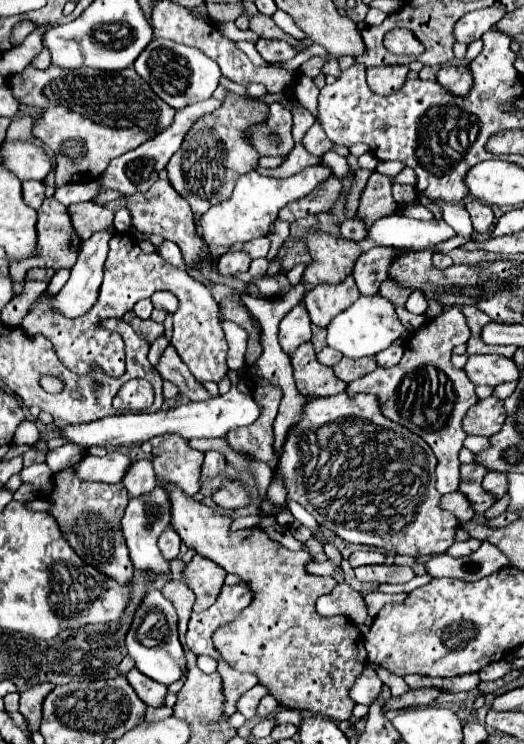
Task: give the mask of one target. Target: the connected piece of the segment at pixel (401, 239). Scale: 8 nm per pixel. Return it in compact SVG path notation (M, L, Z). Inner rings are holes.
M389 215L377 219L369 227L365 239L381 247L427 249L453 235L455 231L445 221L437 221L437 219L419 221L405 215Z

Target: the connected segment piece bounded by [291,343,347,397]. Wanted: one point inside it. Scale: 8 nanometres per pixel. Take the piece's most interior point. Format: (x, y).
(312, 378)

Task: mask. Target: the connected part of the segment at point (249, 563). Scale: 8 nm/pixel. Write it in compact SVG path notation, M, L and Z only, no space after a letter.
M167 485L167 489L171 491L173 507L171 527L183 543L227 573L237 575L253 593L251 603L239 613L235 623L215 631L215 649L233 669L257 675L259 685L267 687L281 707L311 711L333 721L349 719L355 707L349 691L367 665L365 639L345 615L321 617L315 609L315 601L331 593L337 581L307 573L305 567L313 561L311 553L283 547L261 527L233 531L231 517L215 513L215 509L183 495L177 487Z

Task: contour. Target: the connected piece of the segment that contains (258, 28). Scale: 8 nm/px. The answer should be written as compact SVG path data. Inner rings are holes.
M257 15L255 19L251 19L251 31L255 31L259 37L265 37L265 39L285 39L285 41L293 43L299 51L303 49L299 45L299 41L295 41L291 35L283 33L279 27L275 27L275 23L271 23L271 19L267 15Z

